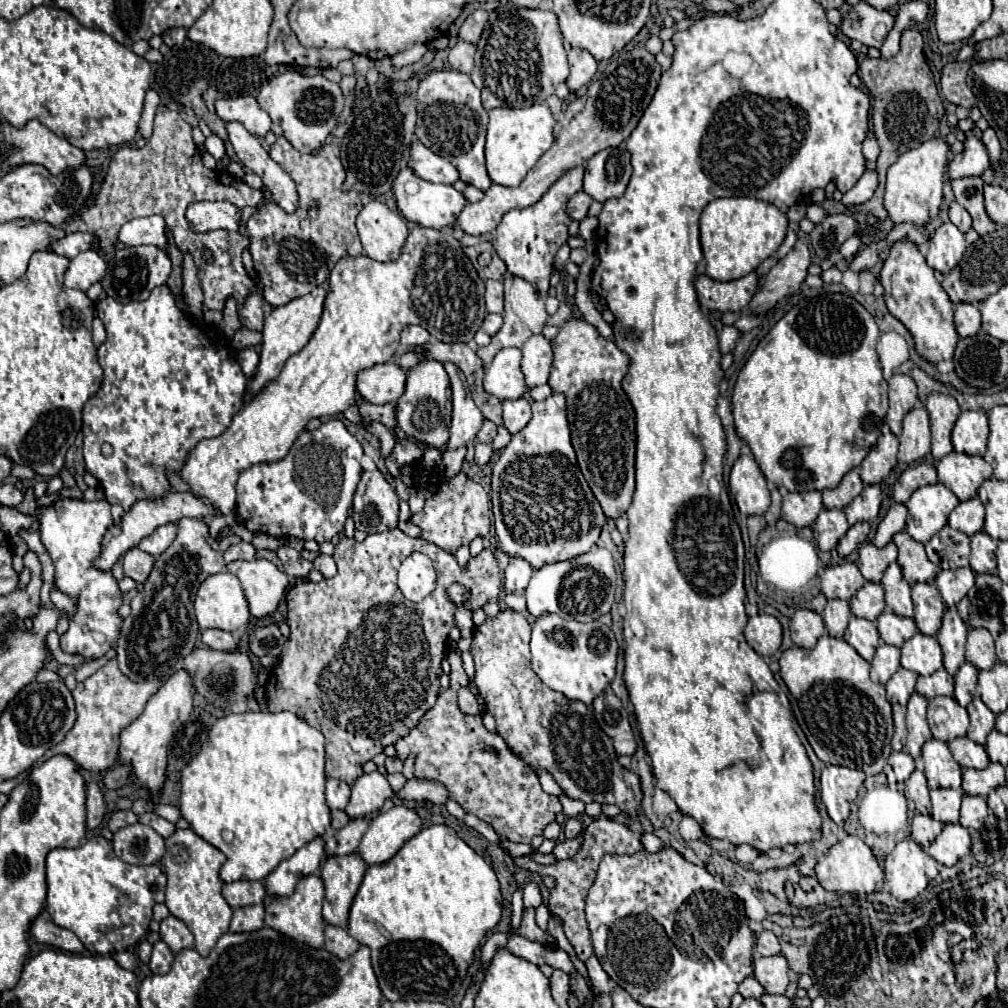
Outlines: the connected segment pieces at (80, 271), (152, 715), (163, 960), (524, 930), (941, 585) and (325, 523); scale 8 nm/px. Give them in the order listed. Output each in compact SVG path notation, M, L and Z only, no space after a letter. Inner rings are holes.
M82 251L82 255L76 255L70 259L70 265L64 275L64 285L80 291L88 291L88 287L96 281L100 281L106 273L106 261L96 251Z
M186 671L174 673L156 695L150 697L146 703L142 715L132 721L122 733L120 733L120 751L118 751L118 763L132 767L132 785L136 789L148 789L152 795L160 793L164 789L166 781L166 755L168 745L174 737L174 729L186 723L193 711L193 696L195 688L192 679Z
M158 941L152 949L152 957L150 957L150 971L156 975L166 975L166 971L170 971L170 963L172 963L174 955L170 953L168 945L164 941Z
M524 909L524 917L522 917L522 925L520 925L518 933L524 935L526 939L530 939L530 941L538 941L542 945L550 945L552 943L552 937L546 937L544 931L536 925L534 909Z
M960 567L956 571L940 571L936 577L936 587L948 607L958 605L972 585L974 573L970 567Z
M338 419L322 423L314 433L304 431L282 461L250 467L238 477L238 521L252 533L314 539L316 543L330 541L344 529L348 519L362 473L362 455L360 443Z

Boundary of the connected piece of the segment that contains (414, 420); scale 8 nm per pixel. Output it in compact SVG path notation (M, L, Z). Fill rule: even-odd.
M420 361L416 367L408 371L406 391L398 399L398 429L412 441L420 441L424 445L432 445L436 449L444 449L450 437L450 421L452 421L452 393L448 375L438 361Z

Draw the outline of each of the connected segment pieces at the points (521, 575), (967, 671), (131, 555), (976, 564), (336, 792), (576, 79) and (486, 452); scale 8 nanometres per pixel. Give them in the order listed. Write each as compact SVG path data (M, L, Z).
M512 559L510 565L504 571L504 591L514 593L514 591L524 591L528 581L532 577L532 569L528 563L522 563L522 559Z
M966 661L956 677L954 677L954 685L956 685L956 691L954 691L954 697L958 703L962 703L964 707L970 703L970 699L976 695L976 677L978 677L978 669Z
M138 547L130 549L124 555L124 575L134 579L136 583L144 583L148 579L152 565L154 565L154 557L140 551Z
M980 531L972 537L972 555L970 555L970 567L976 573L996 573L996 545L998 541L992 539L988 533Z
M328 779L326 783L326 801L330 809L344 809L350 799L350 785L340 779Z
M570 49L568 51L568 63L570 63L570 75L566 79L566 85L572 93L584 89L590 79L596 75L596 59L586 49Z
M476 443L474 449L476 449L476 463L478 465L486 465L492 459L492 455L494 455L492 447L486 445L486 443Z

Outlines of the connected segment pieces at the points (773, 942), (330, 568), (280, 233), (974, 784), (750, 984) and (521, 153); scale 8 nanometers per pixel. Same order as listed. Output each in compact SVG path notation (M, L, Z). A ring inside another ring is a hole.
M758 931L756 937L758 937L758 943L756 943L758 955L762 955L762 957L780 955L780 943L772 931Z
M318 555L314 559L314 569L320 571L324 577L334 577L336 575L336 565L334 565L334 559L328 557L328 555Z
M278 137L270 147L270 157L290 173L300 195L296 213L286 215L272 197L264 193L268 203L258 207L258 213L248 221L252 235L250 253L254 257L254 269L264 285L264 299L272 307L280 307L322 285L338 259L362 255L362 243L356 231L356 217L362 211L362 201L356 191L342 191L346 171L340 161L338 143L324 145L318 155L304 155L284 137Z
M988 763L986 769L964 769L962 773L962 787L968 795L986 797L994 787L1004 783L1004 767L1000 763Z
M748 975L748 977L738 985L738 993L740 993L742 997L756 997L756 999L760 999L766 991L764 991L764 987L756 981L754 975Z
M532 105L522 109L494 109L490 111L488 135L486 135L486 169L492 183L504 187L518 187L526 173L536 165L536 161L550 149L554 141L552 135L554 117L546 105Z

